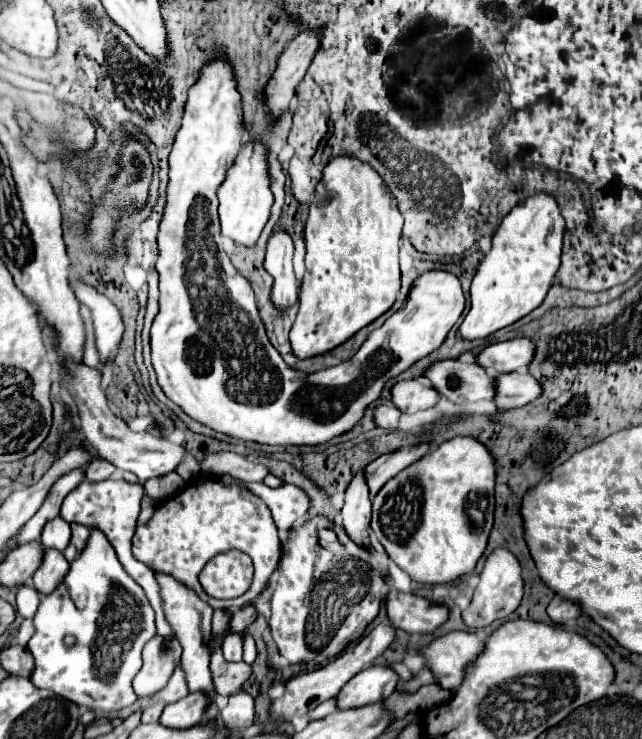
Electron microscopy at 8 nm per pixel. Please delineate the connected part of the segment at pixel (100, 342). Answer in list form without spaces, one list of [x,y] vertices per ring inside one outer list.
[[[73,283],[73,289],[77,293],[77,299],[87,305],[93,313],[93,325],[95,325],[95,337],[97,337],[97,349],[101,353],[101,363],[111,359],[113,351],[119,347],[121,335],[123,335],[123,321],[117,311],[117,307],[101,293],[97,293],[93,287],[83,283]]]

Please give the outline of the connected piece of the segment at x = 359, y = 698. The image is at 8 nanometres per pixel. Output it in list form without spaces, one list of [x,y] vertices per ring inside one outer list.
[[[369,665],[359,671],[337,695],[339,709],[363,707],[387,699],[397,687],[399,675],[389,665]]]

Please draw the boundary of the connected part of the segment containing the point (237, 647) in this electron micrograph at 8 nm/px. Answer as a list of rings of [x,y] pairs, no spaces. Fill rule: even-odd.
[[[241,631],[241,633],[233,633],[233,635],[227,635],[223,645],[221,645],[221,651],[223,651],[223,657],[227,661],[241,661],[241,655],[243,655],[243,637],[245,637],[247,631]]]

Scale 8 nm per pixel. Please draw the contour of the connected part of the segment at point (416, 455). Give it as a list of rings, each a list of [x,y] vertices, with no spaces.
[[[429,443],[409,445],[409,447],[401,447],[393,453],[381,455],[373,463],[369,463],[365,467],[365,475],[367,475],[367,485],[369,485],[371,495],[375,495],[381,489],[381,485],[387,483],[391,477],[395,477],[399,471],[403,471],[405,467],[409,467],[411,463],[421,459],[429,449],[431,449]]]

